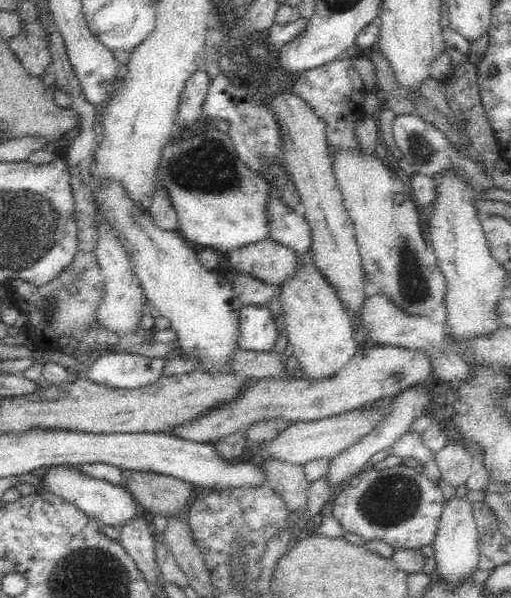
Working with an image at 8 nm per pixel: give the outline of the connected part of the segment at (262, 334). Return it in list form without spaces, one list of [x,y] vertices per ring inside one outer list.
[[[244,305],[239,311],[239,337],[237,346],[241,350],[271,351],[280,336],[281,324],[273,319],[268,306]]]

